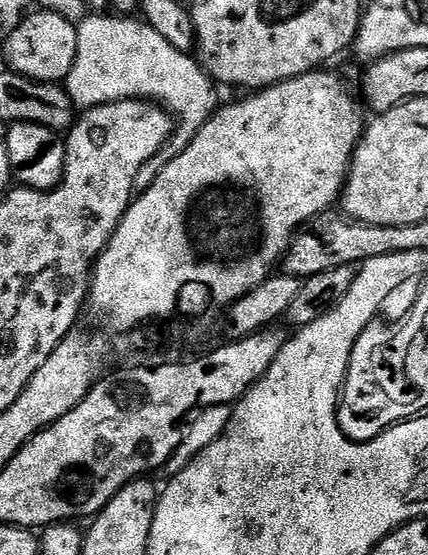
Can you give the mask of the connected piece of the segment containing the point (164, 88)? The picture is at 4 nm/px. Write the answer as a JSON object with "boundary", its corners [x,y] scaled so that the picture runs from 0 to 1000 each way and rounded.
{"boundary":[[[203,29],[180,41],[180,97],[173,108],[173,115],[166,123],[166,130],[157,135],[150,146],[150,159],[164,175],[166,186],[182,195],[208,195],[213,191],[238,191],[243,186],[283,184],[290,178],[320,177],[325,180],[348,180],[379,193],[390,205],[400,207],[411,222],[407,238],[397,245],[395,258],[374,267],[374,274],[364,281],[355,281],[355,288],[346,288],[346,295],[336,295],[336,303],[327,303],[327,310],[318,317],[313,326],[315,344],[329,346],[343,342],[350,333],[364,324],[364,317],[376,306],[381,306],[395,292],[411,288],[421,281],[421,274],[430,274],[430,267],[439,267],[439,259],[449,259],[449,252],[467,238],[467,231],[477,231],[477,223],[488,213],[500,207],[502,198],[512,196],[514,182],[509,184],[509,169],[505,160],[505,150],[479,126],[463,115],[460,103],[446,101],[425,90],[402,86],[402,79],[393,79],[393,72],[383,72],[383,65],[371,65],[364,58],[364,50],[355,50],[339,36],[325,36],[313,29],[255,29],[257,32],[238,32],[248,29]]]}

